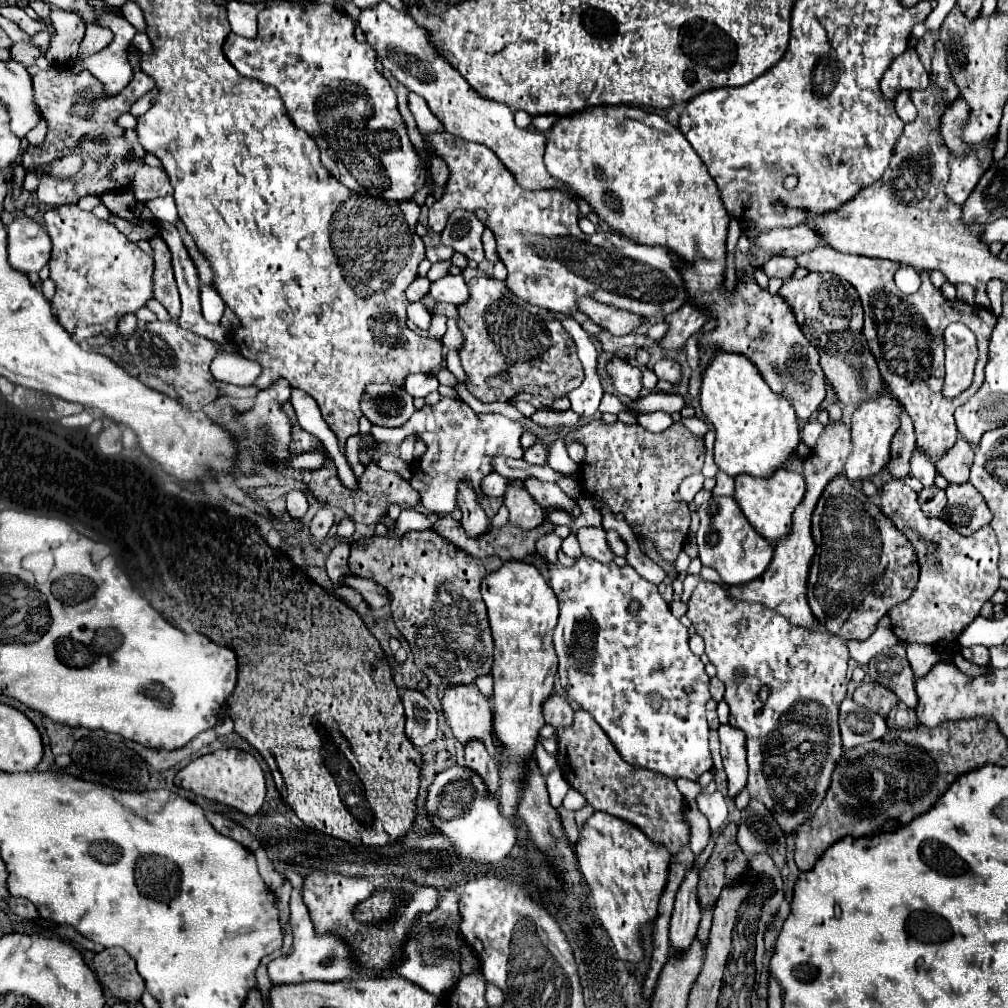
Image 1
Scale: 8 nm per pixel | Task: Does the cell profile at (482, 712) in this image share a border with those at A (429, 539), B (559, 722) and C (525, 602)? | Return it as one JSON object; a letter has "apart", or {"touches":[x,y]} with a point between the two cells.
{"A":{"touches":[457,685]},"B":"apart","C":{"touches":[492,721]}}

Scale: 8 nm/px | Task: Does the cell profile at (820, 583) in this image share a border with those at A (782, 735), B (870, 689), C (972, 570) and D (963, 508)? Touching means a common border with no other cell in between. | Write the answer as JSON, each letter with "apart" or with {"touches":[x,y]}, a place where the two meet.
{"A":{"touches":[838,636]},"B":"apart","C":{"touches":[910,545]},"D":"apart"}

